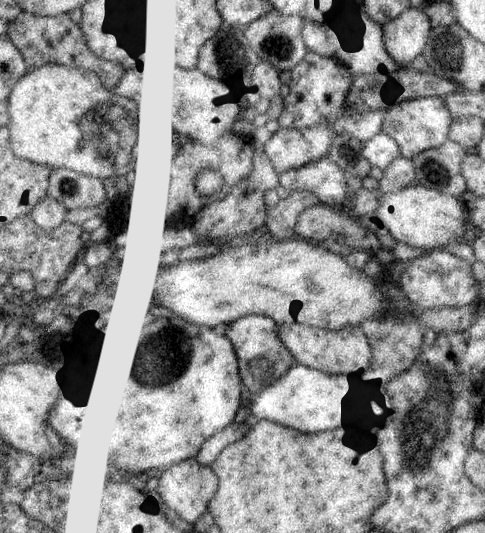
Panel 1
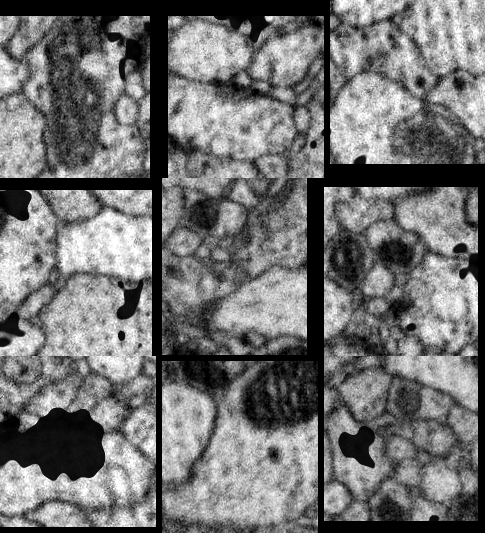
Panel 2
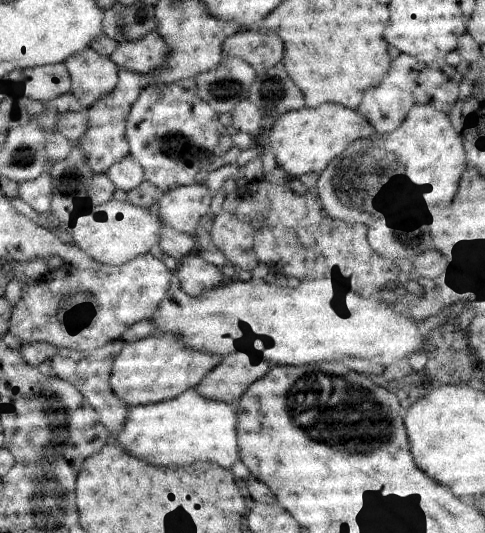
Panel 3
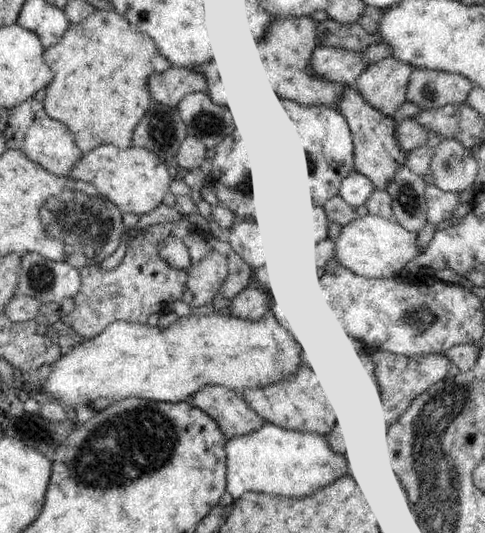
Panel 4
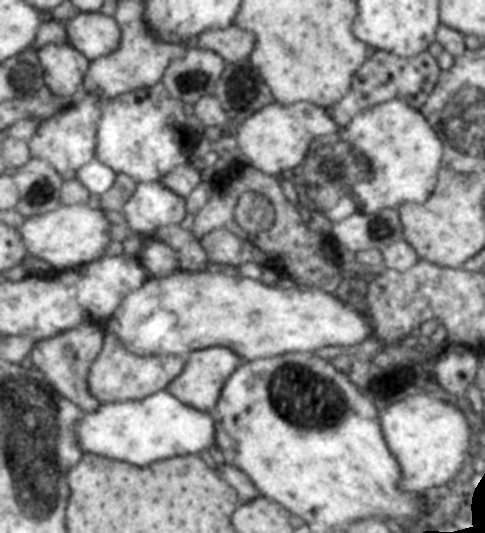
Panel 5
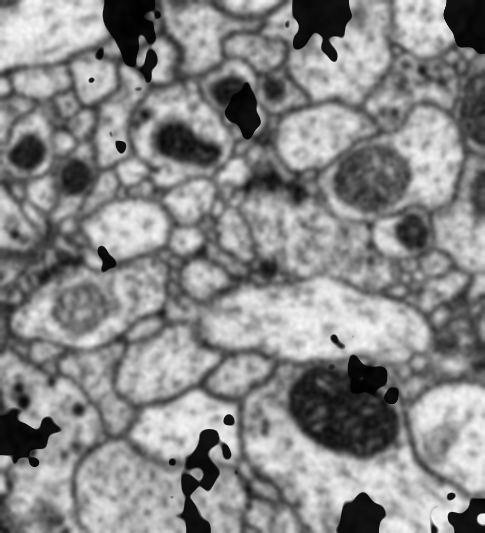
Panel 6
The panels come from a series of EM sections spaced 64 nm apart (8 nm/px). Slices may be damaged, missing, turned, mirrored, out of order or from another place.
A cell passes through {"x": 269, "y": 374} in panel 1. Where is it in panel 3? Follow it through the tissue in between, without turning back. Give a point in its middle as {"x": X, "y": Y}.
{"x": 225, "y": 383}

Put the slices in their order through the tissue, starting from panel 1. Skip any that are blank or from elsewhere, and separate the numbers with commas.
1, 5, 2, 4, 3, 6

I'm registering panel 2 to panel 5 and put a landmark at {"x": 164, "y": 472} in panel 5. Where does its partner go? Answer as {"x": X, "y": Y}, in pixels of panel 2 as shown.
{"x": 111, "y": 289}

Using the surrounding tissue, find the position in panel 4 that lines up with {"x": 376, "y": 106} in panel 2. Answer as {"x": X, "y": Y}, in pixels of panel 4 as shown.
{"x": 26, "y": 188}

